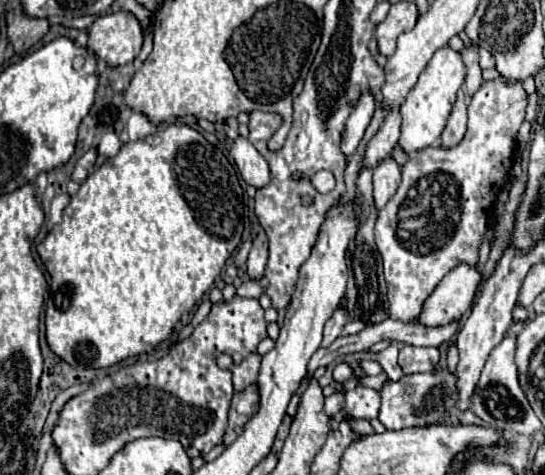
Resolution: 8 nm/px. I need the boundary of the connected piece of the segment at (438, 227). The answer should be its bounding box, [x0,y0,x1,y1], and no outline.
[376,76,528,322]

